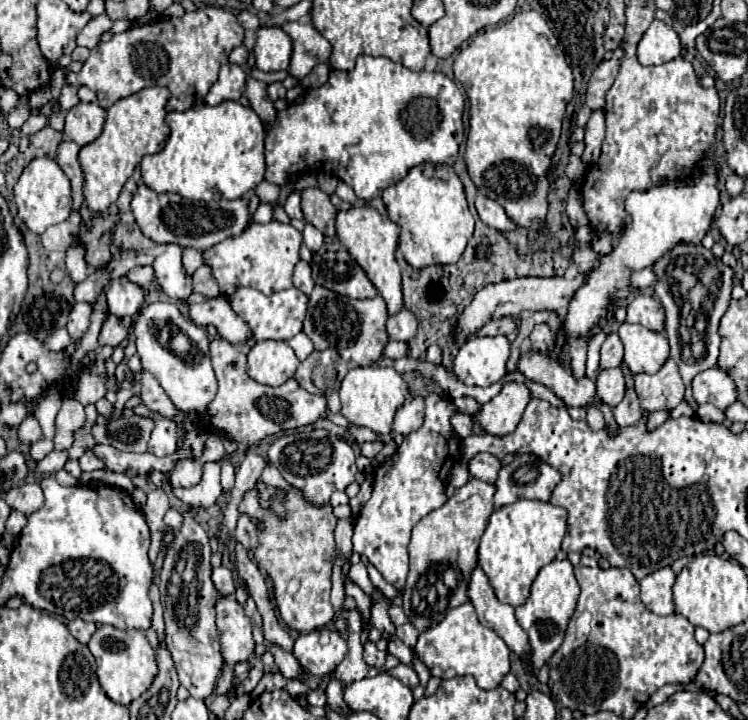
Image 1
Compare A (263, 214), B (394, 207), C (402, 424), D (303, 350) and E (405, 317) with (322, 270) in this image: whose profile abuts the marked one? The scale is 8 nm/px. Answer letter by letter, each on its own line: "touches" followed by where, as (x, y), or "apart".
A: apart
B: apart
C: apart
D: apart
E: apart

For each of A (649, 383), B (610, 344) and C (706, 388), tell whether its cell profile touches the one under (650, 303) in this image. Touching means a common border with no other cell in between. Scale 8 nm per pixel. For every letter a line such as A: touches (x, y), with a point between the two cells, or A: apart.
A: apart
B: apart
C: apart

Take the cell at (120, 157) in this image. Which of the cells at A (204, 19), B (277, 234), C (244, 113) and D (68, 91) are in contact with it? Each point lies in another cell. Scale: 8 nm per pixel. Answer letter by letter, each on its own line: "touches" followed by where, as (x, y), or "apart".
A: touches (143, 89)
B: apart
C: touches (165, 140)
D: apart

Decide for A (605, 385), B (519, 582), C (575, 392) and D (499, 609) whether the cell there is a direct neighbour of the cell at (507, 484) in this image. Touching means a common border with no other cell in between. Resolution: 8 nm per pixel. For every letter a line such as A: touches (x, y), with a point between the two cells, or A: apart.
A: apart
B: touches (520, 499)
C: apart
D: apart

